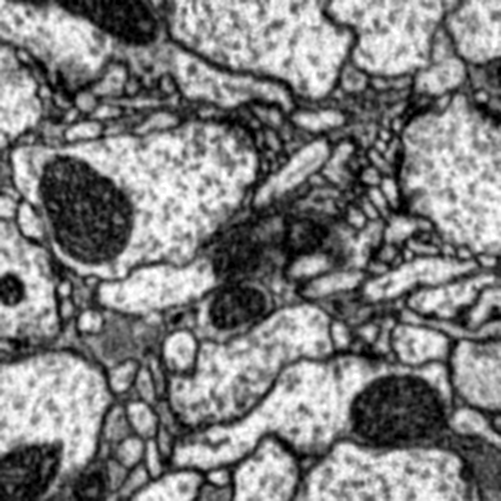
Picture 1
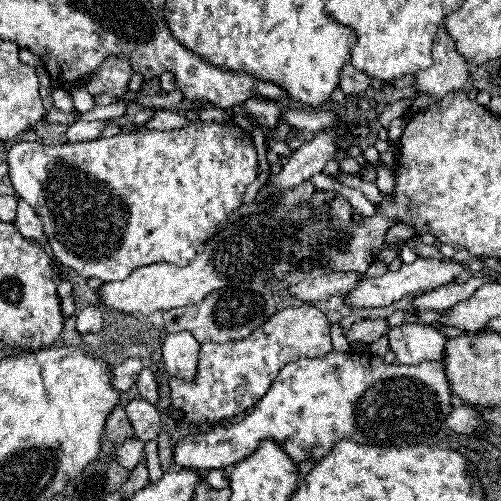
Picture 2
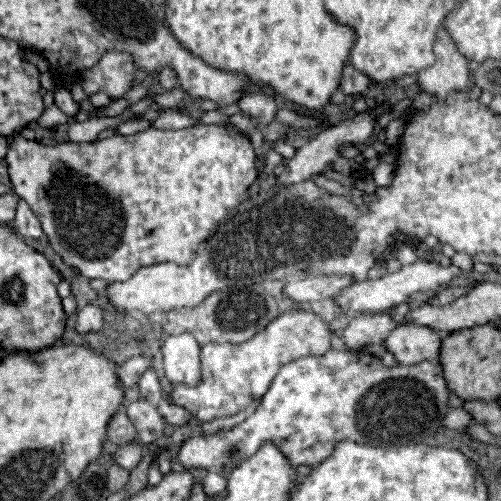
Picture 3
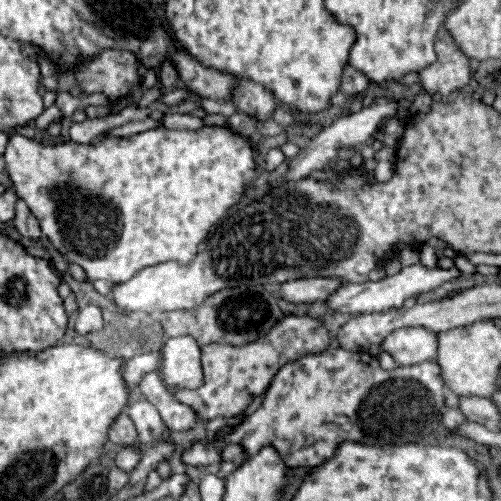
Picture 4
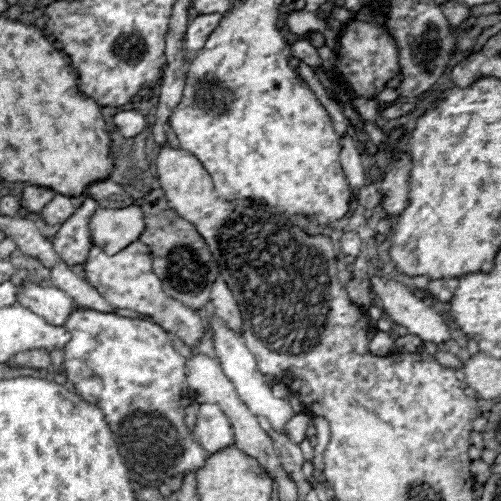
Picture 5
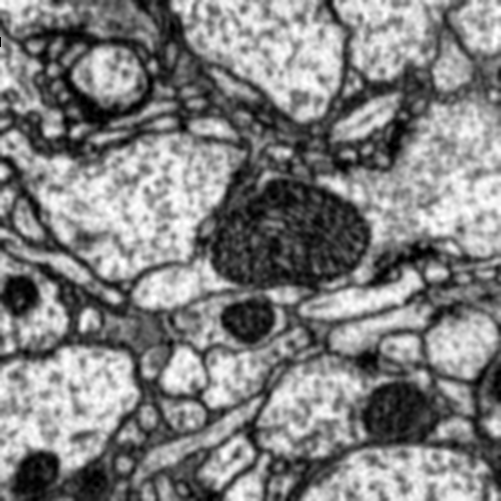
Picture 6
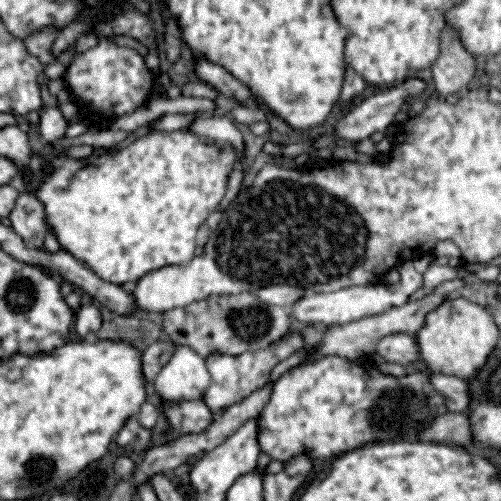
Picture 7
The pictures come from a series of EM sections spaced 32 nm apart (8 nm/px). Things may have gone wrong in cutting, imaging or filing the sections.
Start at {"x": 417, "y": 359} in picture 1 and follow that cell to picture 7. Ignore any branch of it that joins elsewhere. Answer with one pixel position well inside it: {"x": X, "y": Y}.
{"x": 401, "y": 349}

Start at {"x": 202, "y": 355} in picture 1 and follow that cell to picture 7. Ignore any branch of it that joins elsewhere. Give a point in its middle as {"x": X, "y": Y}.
{"x": 232, "y": 378}

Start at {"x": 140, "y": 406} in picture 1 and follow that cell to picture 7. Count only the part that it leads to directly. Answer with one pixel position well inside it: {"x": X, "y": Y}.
{"x": 148, "y": 417}

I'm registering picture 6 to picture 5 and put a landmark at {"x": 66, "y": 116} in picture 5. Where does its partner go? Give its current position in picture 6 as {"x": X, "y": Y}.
{"x": 61, "y": 378}

